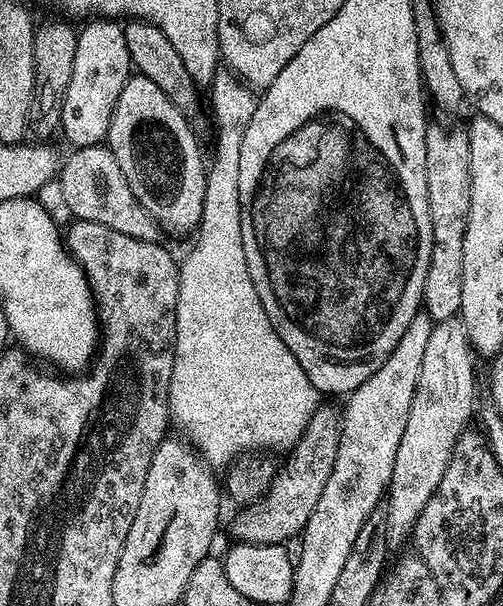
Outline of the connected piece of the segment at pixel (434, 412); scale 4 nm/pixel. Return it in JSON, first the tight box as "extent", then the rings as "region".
{"extent":[385,317,475,544],"region":[[[460,317],[456,319],[448,319],[442,323],[434,323],[431,329],[431,338],[427,341],[427,349],[423,356],[423,366],[419,369],[419,381],[415,385],[415,397],[411,401],[411,413],[407,413],[407,429],[403,429],[403,441],[399,441],[399,453],[395,453],[395,465],[393,466],[393,476],[389,482],[389,490],[387,492],[387,506],[385,507],[385,520],[387,521],[387,540],[390,544],[404,544],[408,540],[409,535],[413,531],[415,521],[419,517],[419,513],[423,513],[423,509],[427,505],[427,501],[431,501],[431,497],[435,493],[435,489],[439,485],[439,481],[443,481],[443,473],[447,469],[447,465],[453,456],[455,445],[459,441],[459,437],[470,426],[469,418],[473,415],[473,359],[475,360],[475,352],[469,345],[467,337],[467,329],[463,325]]]}

